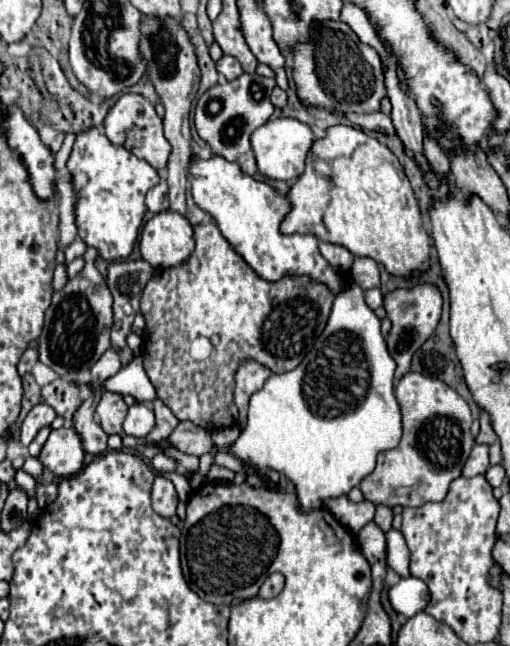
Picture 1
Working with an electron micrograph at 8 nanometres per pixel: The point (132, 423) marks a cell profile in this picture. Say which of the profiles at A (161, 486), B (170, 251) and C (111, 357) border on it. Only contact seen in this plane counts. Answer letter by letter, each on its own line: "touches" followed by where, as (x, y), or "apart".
A: apart
B: apart
C: apart

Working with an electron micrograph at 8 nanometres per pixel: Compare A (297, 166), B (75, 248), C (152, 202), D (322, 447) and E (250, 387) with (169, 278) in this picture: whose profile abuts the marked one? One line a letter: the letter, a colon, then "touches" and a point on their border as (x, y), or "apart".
A: apart
B: apart
C: apart
D: touches (313, 344)
E: touches (235, 382)

